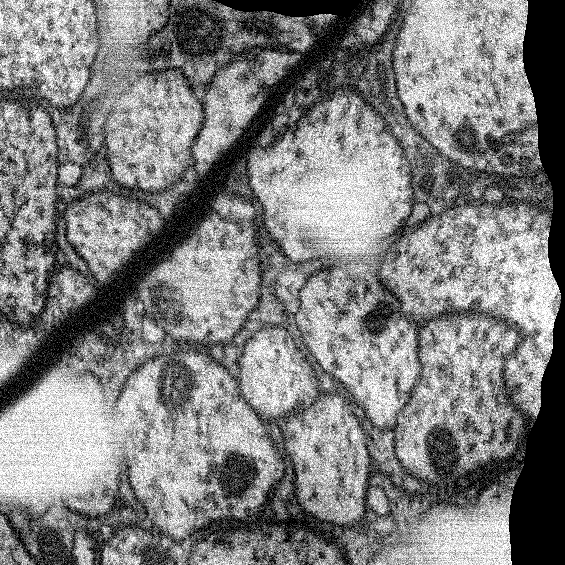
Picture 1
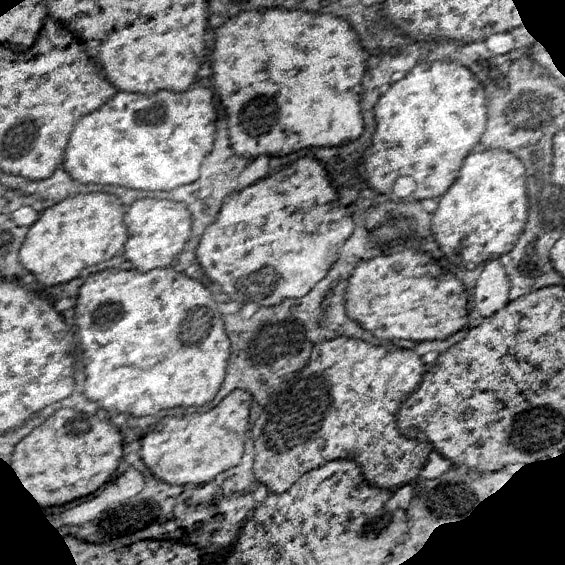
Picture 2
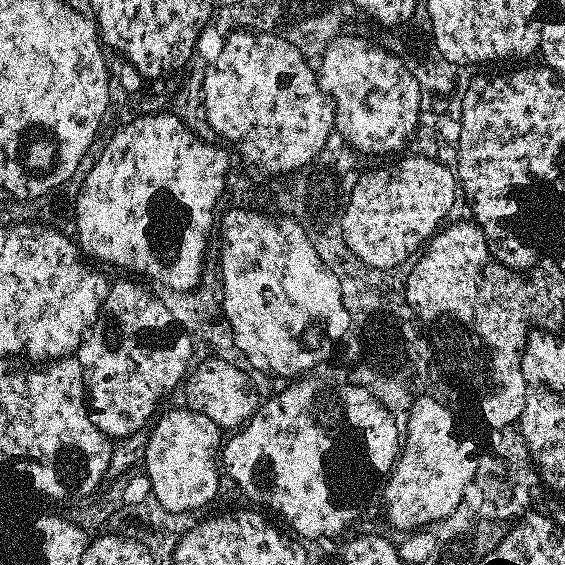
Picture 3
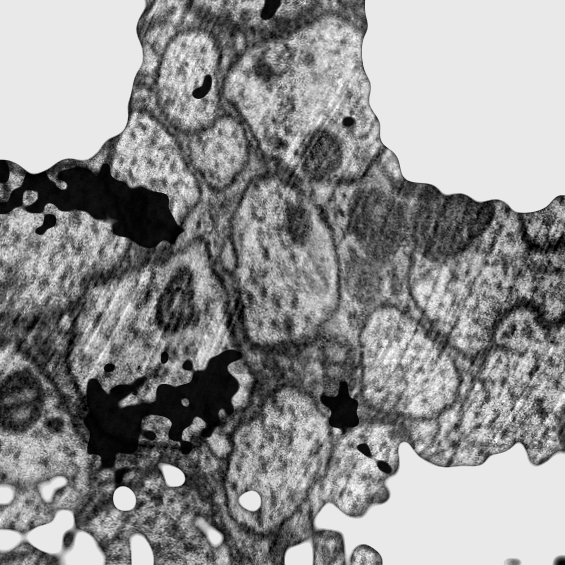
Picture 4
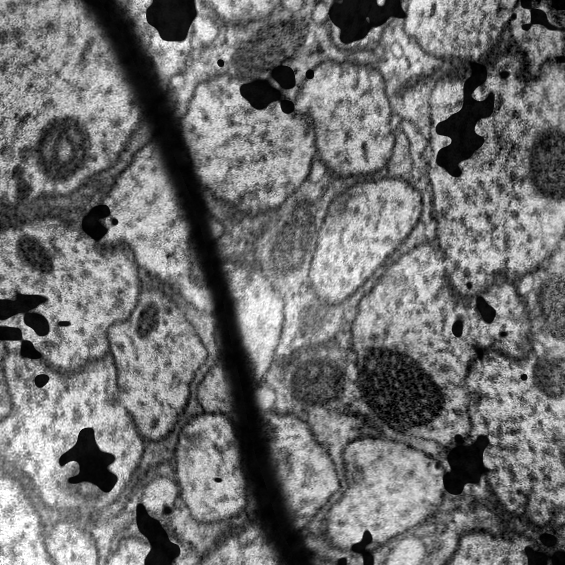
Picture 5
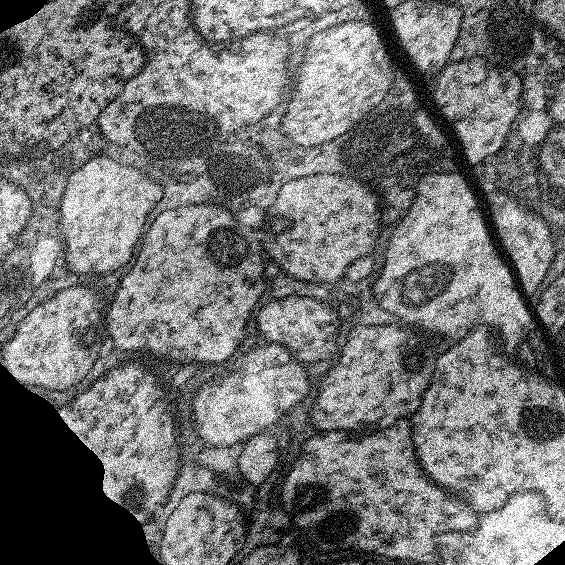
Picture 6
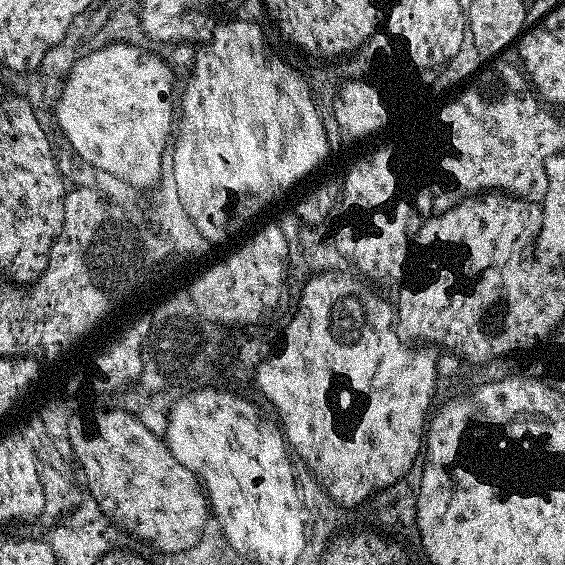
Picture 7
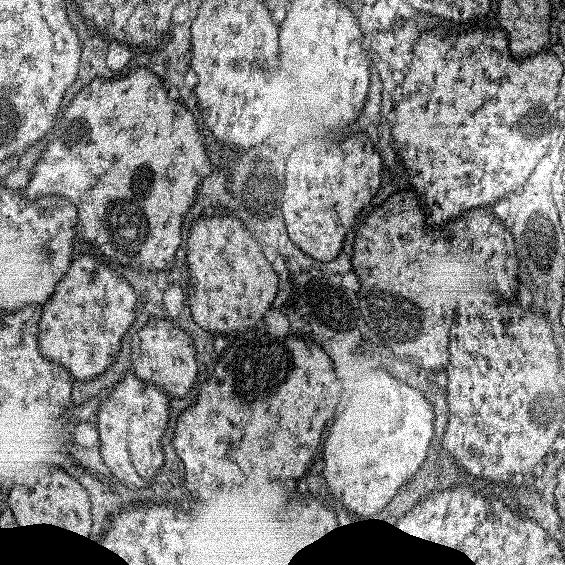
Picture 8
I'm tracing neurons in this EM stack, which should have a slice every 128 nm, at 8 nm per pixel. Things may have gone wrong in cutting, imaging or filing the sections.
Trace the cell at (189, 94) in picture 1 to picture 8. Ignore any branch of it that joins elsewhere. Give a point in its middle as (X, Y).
(319, 40)

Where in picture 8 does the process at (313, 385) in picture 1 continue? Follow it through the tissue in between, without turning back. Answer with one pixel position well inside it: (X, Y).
(164, 357)

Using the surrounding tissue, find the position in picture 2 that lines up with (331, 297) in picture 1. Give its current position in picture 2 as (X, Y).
(194, 135)

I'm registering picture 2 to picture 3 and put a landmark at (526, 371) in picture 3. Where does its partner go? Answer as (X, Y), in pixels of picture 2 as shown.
(311, 478)

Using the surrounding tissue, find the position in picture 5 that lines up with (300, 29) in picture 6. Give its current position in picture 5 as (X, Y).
(428, 233)

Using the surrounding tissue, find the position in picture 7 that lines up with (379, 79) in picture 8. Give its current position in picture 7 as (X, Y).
(56, 447)

